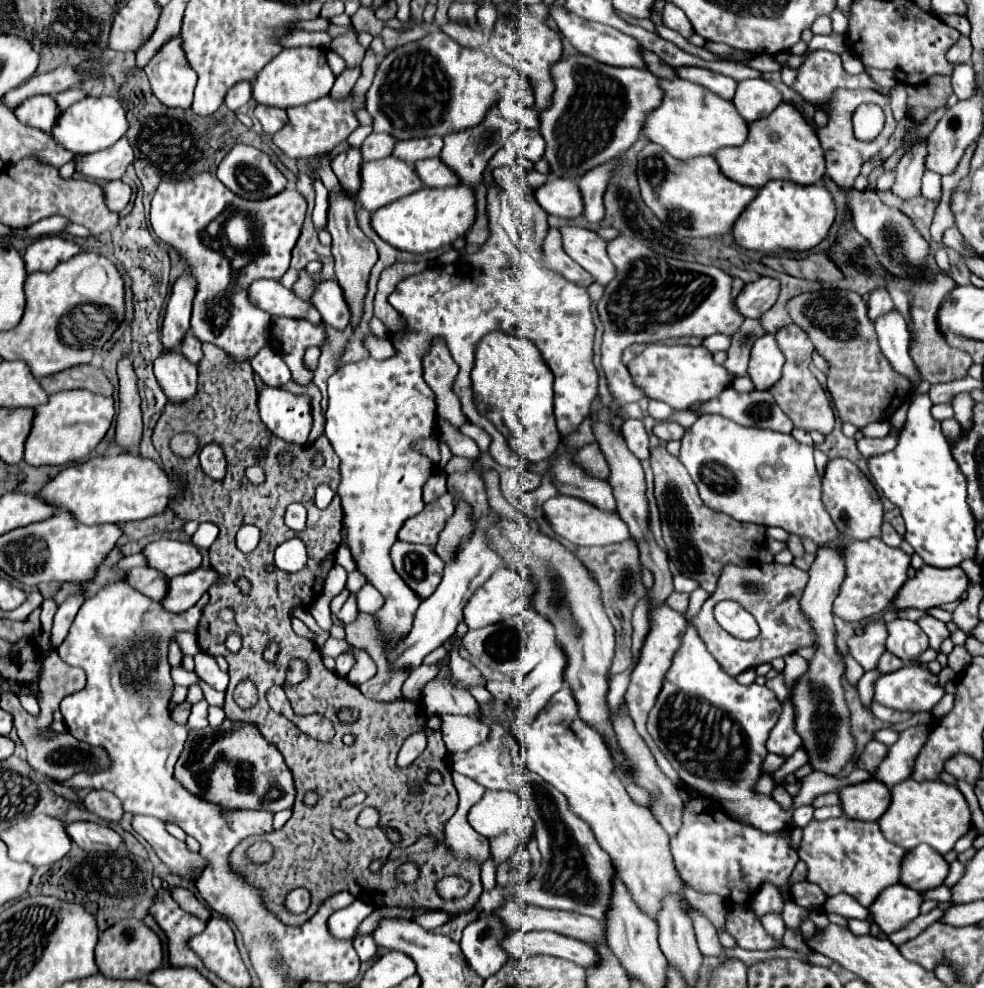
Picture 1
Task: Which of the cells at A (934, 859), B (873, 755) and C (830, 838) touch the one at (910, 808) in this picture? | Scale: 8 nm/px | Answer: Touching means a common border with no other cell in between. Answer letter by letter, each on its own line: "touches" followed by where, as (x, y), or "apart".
A: touches (929, 846)
B: apart
C: touches (888, 840)

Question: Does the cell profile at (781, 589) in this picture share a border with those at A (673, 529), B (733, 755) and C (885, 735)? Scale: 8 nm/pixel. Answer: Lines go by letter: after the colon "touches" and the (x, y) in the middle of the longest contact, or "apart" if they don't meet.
A: touches (727, 565)
B: touches (710, 652)
C: apart

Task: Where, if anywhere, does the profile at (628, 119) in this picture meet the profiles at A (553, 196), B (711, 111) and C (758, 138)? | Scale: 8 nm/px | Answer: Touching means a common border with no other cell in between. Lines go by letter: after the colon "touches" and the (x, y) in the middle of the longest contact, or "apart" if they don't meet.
A: touches (562, 177)
B: touches (655, 107)
C: apart

